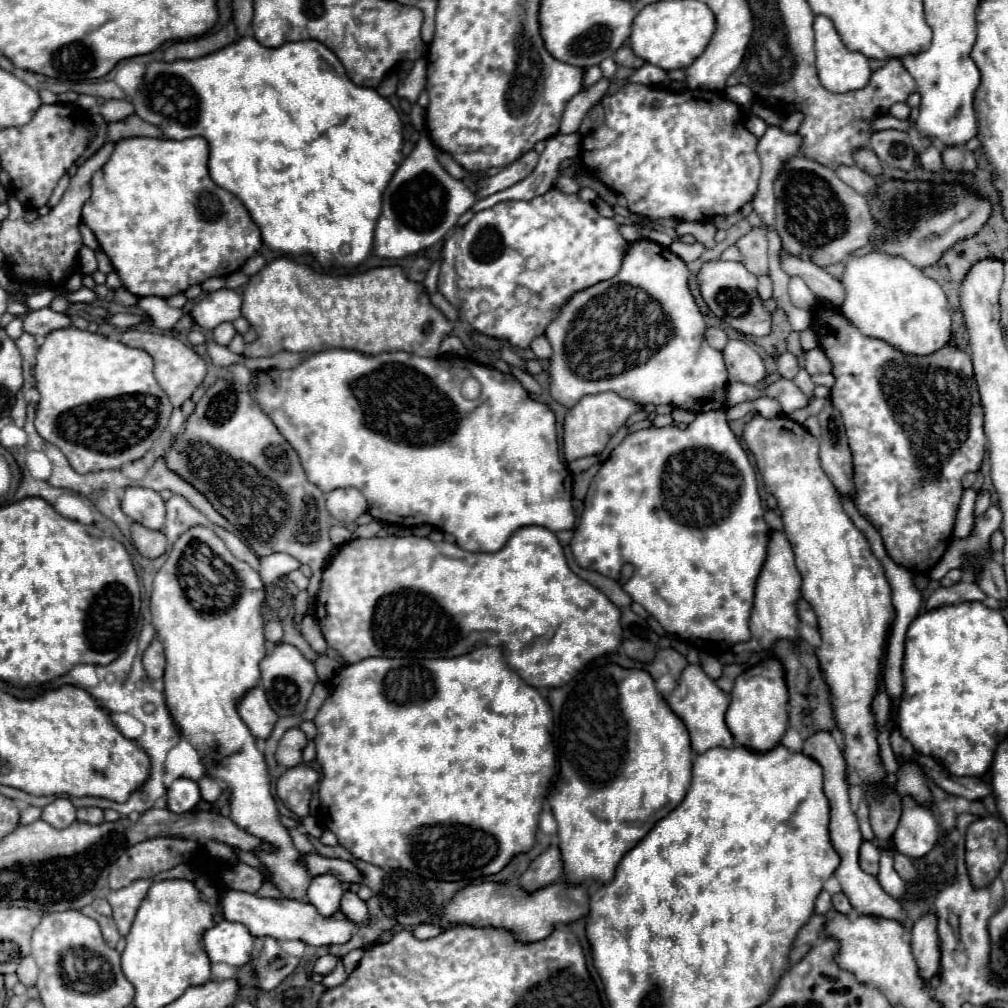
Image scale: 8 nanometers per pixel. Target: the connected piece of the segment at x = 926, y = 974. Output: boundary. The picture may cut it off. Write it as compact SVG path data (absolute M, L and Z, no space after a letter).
M927 914L917 920L911 934L911 952L919 968L919 976L929 984L929 980L937 974L939 966L939 936L937 936L937 918L935 914Z

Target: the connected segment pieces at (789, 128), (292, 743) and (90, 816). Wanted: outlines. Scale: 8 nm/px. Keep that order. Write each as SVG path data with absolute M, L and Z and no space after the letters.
M793 112L793 114L789 114L787 118L783 118L781 130L787 132L787 134L793 134L793 132L797 132L801 120L803 120L803 114L801 114L801 112Z
M289 728L283 738L279 740L279 748L277 748L277 762L285 768L293 768L297 764L301 764L301 752L307 744L305 734L299 728Z
M81 808L81 810L77 810L77 820L79 822L87 822L87 824L101 824L101 822L105 822L101 808Z

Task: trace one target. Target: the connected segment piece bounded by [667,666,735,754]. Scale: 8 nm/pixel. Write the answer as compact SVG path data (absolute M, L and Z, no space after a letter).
M687 666L677 688L673 690L671 698L667 700L669 708L683 720L689 736L691 736L691 746L695 754L701 754L713 746L723 746L723 748L733 748L735 740L731 732L725 726L725 712L729 706L729 696L719 690L719 686L703 672L701 666Z

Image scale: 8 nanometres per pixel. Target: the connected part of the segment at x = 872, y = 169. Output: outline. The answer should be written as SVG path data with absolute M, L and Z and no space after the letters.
M869 148L857 150L857 152L855 152L855 162L857 162L857 166L859 166L861 170L869 172L869 174L875 176L875 178L879 178L879 176L883 174L881 162L877 160L877 156L873 156L873 152L871 152Z

